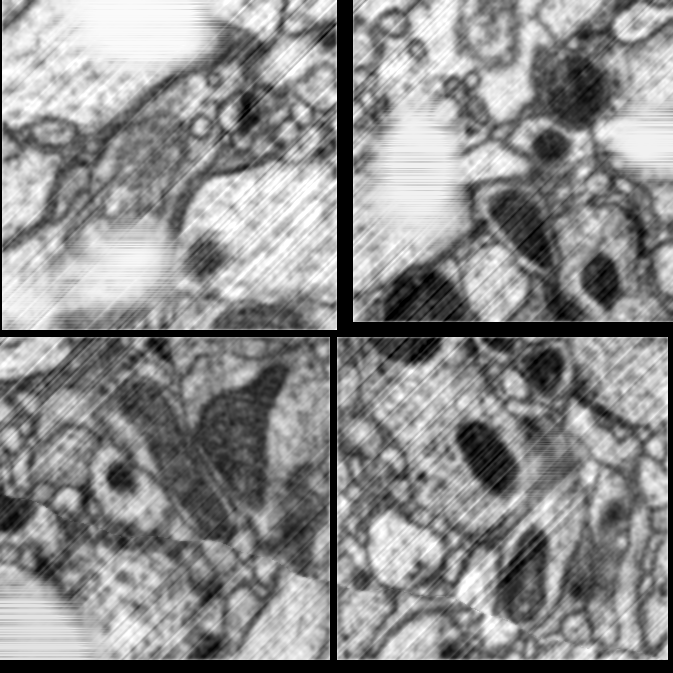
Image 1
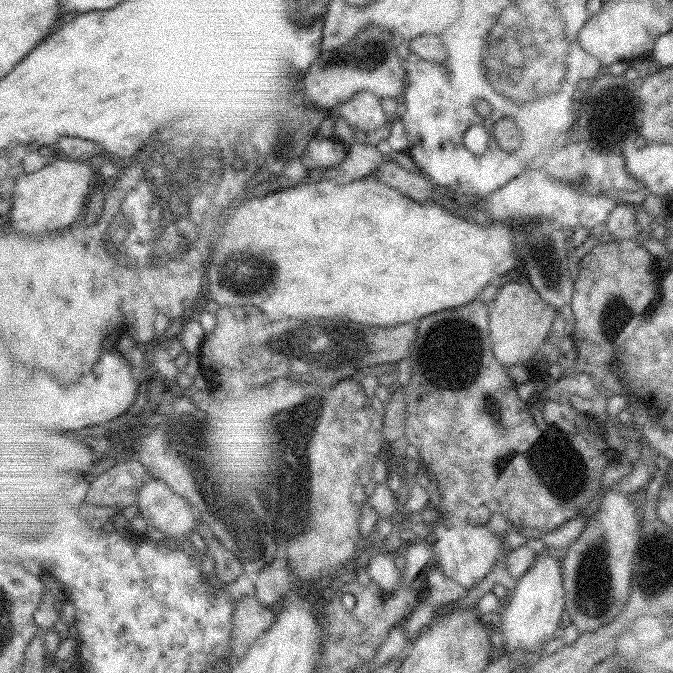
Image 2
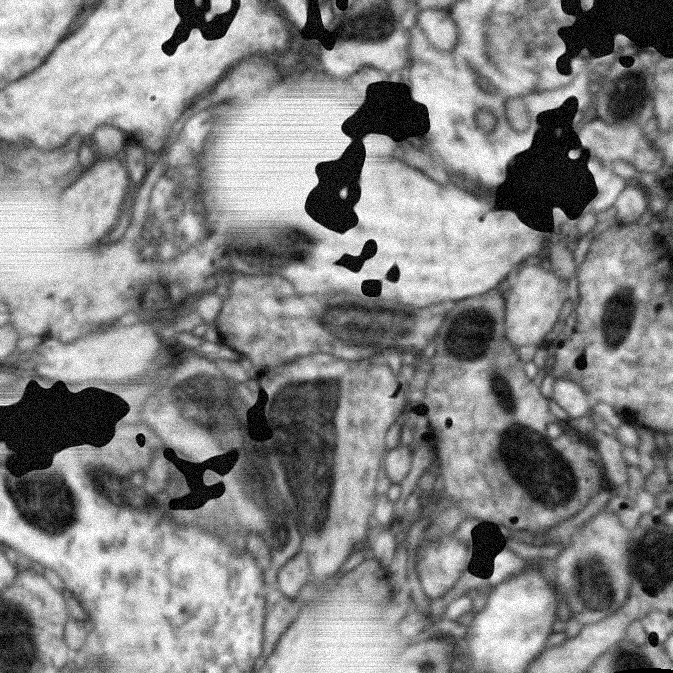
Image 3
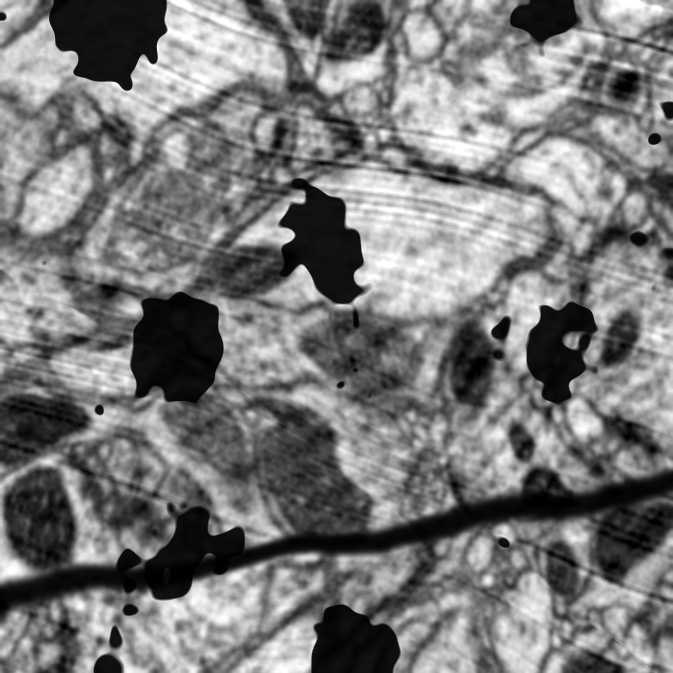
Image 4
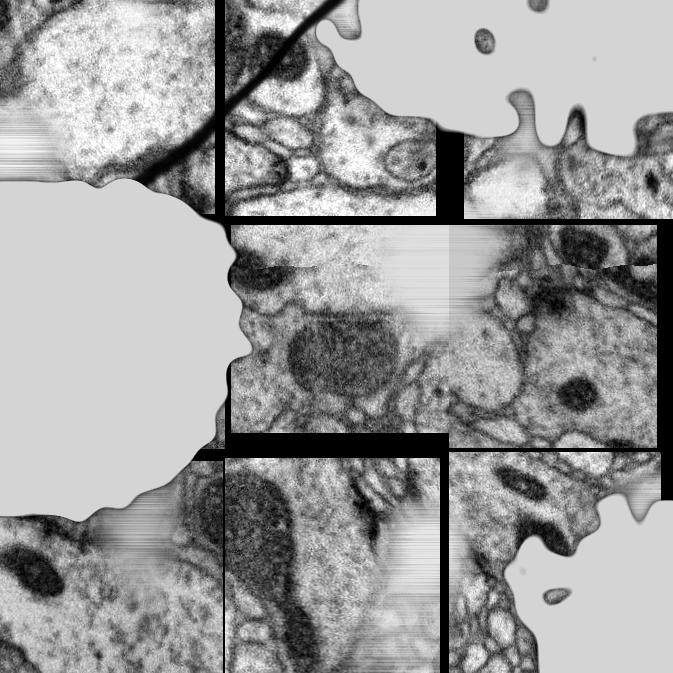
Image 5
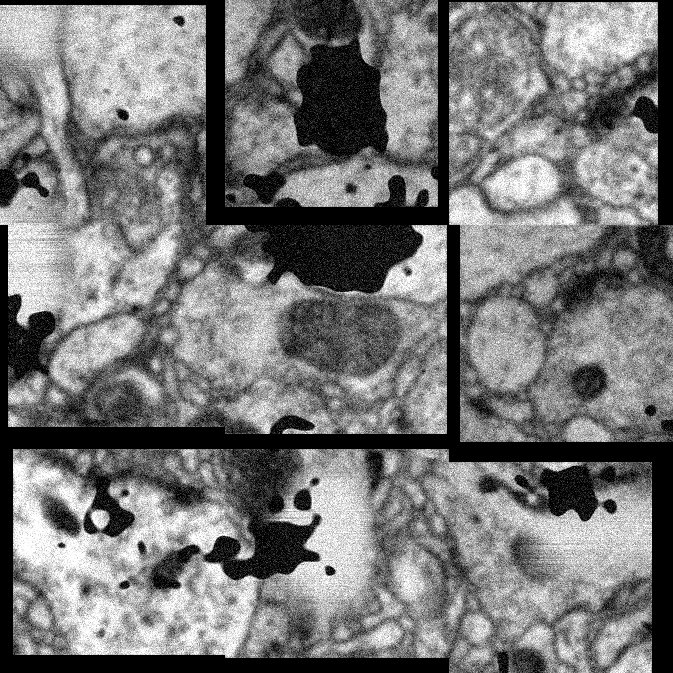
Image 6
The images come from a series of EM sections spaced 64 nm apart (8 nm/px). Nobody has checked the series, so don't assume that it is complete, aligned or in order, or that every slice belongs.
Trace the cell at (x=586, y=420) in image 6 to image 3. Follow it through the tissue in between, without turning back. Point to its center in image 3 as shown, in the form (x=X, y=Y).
(x=568, y=395)

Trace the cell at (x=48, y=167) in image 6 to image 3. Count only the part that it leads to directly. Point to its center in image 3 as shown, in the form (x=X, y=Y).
(x=90, y=211)

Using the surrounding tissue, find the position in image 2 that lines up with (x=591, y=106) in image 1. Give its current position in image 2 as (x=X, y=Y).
(x=625, y=135)

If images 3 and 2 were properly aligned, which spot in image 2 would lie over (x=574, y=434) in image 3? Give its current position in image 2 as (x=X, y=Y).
(x=595, y=425)

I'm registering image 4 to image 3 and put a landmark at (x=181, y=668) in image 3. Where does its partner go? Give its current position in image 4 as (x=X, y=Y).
(x=153, y=638)

